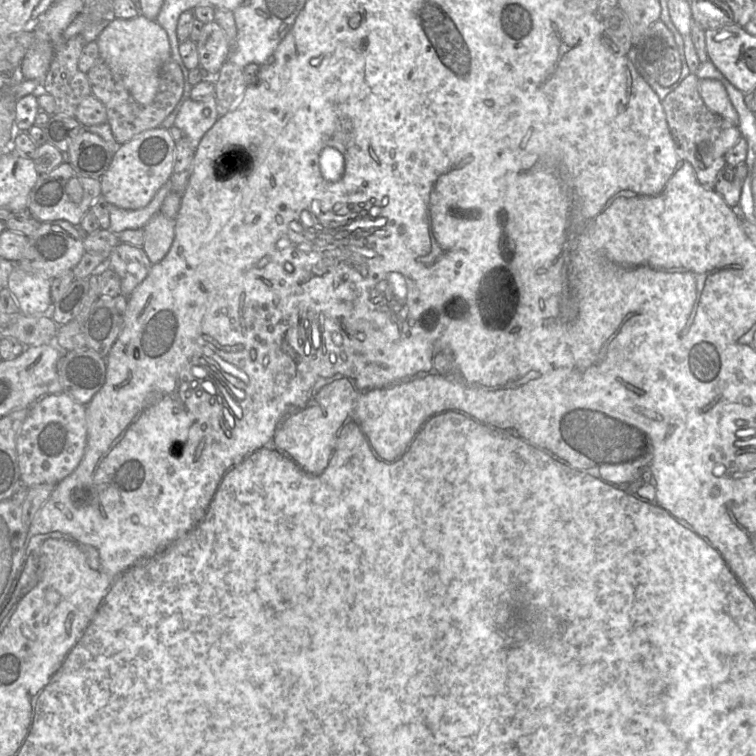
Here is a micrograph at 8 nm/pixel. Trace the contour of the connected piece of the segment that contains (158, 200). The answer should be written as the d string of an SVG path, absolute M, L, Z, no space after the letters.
M169 179L156 193L152 201L144 208L126 210L108 204L107 208L110 214L109 230L118 235L127 229L144 229L152 216L160 211L165 197L170 192L172 192L172 187Z

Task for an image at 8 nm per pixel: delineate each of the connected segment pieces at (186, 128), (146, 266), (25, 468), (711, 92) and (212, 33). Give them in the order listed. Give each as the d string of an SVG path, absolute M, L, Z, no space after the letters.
M215 95L202 101L185 100L174 122L192 148L196 148L206 132L220 117Z
M122 242L111 250L107 262L118 275L122 294L127 298L146 279L152 265L142 247Z
M60 392L44 396L29 409L16 437L22 485L58 484L78 468L87 447L86 406Z
M705 78L699 80L698 88L709 110L721 116L732 126L738 126L738 113L731 103L727 90L722 82L716 79Z
M215 21L204 24L200 39L196 42L199 66L210 73L218 73L227 61L231 45L224 30Z

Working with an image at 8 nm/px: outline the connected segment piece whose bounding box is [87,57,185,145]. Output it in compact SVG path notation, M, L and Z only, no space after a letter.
M99 57L87 72L92 96L97 98L106 108L107 124L110 125L113 136L119 144L124 144L143 131L158 128L168 117L184 92L185 78L182 69L172 58L167 60L159 70L159 85L153 101L147 105L138 103L120 79L110 70L107 64Z

